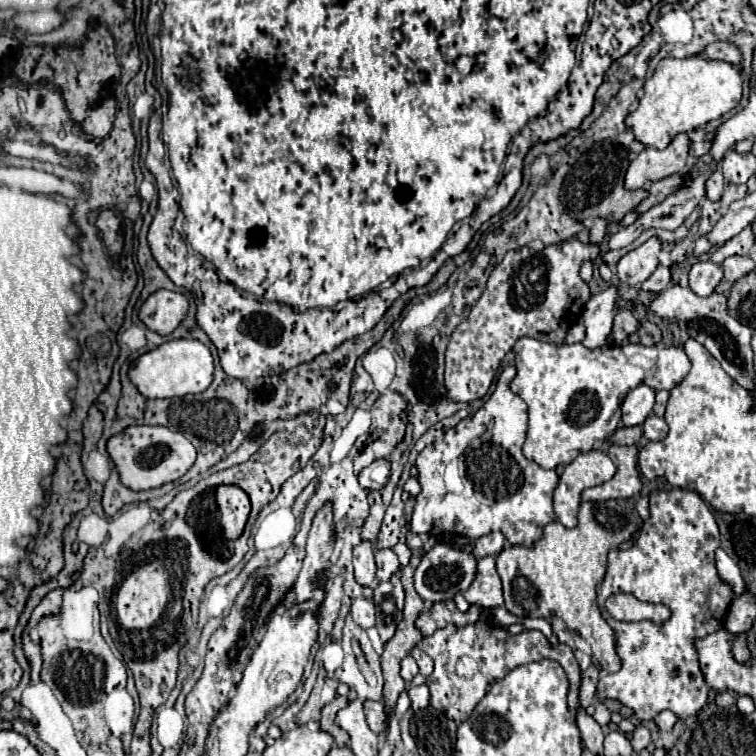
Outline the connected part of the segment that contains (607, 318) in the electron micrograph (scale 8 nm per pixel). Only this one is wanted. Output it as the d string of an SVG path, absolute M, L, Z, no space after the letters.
M609 287L607 291L601 291L597 295L591 295L589 301L583 307L583 321L587 327L587 337L583 341L585 347L597 349L607 343L607 337L613 327L613 315L615 315L615 287Z

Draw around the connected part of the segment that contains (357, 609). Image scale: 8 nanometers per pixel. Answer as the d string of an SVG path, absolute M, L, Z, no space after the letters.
M355 599L351 605L351 617L363 629L375 625L375 605L371 599Z

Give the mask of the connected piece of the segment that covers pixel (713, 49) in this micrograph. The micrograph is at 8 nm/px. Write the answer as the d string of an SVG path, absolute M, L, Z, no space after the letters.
M717 41L717 43L711 43L703 49L703 57L705 59L711 59L711 61L727 61L735 67L741 65L741 53L735 45L729 45L727 41Z

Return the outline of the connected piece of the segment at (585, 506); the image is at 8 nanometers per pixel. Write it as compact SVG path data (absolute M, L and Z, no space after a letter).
M627 499L581 503L579 523L573 529L553 521L545 527L543 539L531 549L513 545L497 555L497 573L503 581L505 609L517 617L557 617L569 631L579 633L591 645L593 661L607 673L617 673L621 659L615 653L613 629L597 607L597 585L605 577L607 553L629 541L643 525L635 505Z

